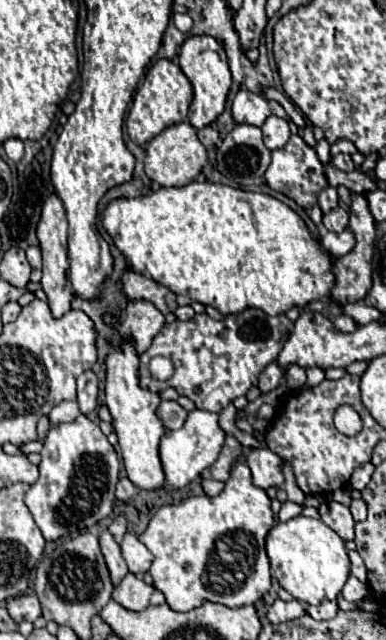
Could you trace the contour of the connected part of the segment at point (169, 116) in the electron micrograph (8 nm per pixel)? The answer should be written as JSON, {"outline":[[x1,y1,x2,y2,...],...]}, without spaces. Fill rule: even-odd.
{"outline":[[159,59,155,65,147,71,147,77,143,85,137,89,133,97,133,105,127,115,127,133,133,143,147,145,155,135,159,135,163,129,183,123,187,119,187,111,193,99,193,87,185,73,169,59]]}

